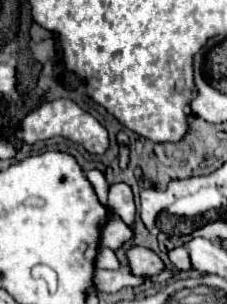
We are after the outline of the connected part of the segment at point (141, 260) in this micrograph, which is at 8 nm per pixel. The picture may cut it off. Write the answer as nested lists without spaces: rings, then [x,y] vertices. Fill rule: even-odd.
[[[144,246],[128,248],[126,256],[128,256],[130,272],[134,276],[156,276],[156,274],[160,274],[164,270],[162,260],[152,250],[148,250]]]

